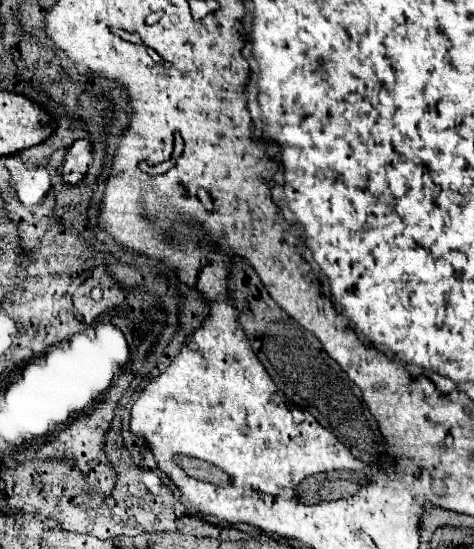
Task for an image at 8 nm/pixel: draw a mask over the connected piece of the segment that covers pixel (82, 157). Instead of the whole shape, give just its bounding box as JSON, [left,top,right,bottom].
[60,140,92,184]

